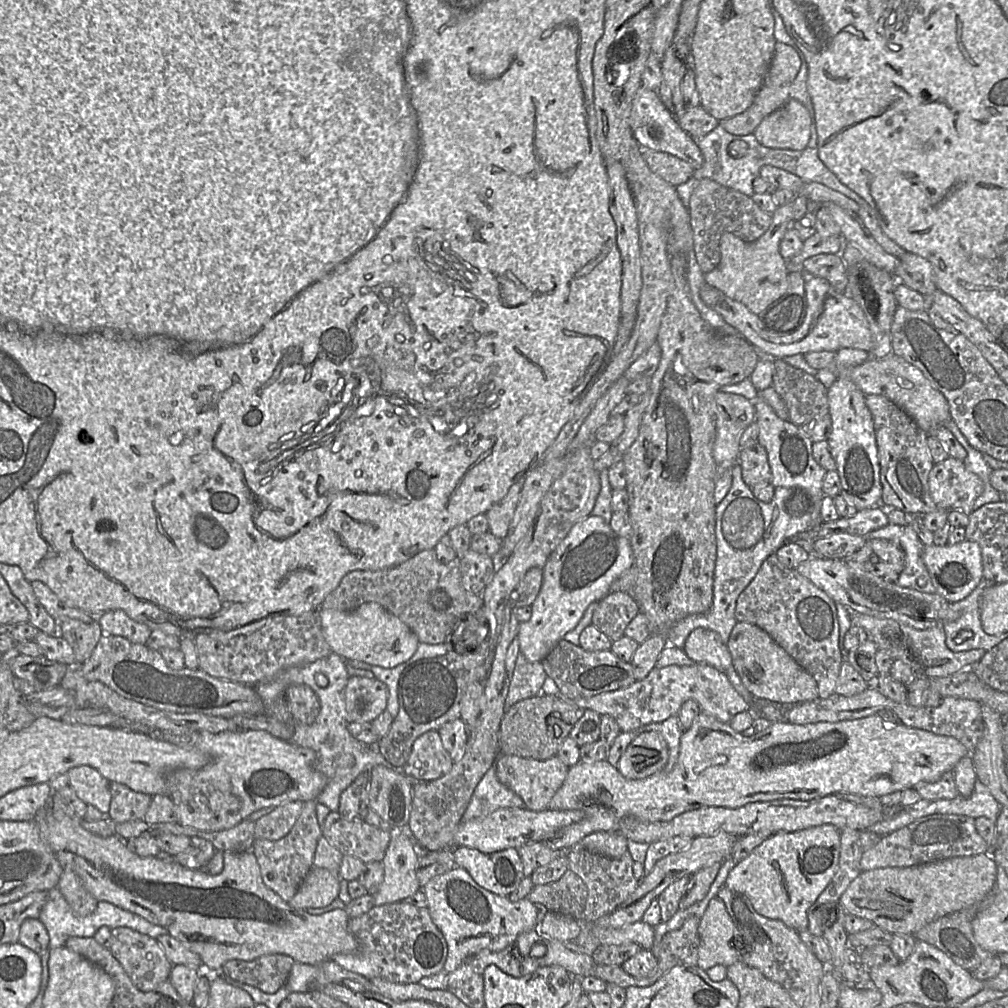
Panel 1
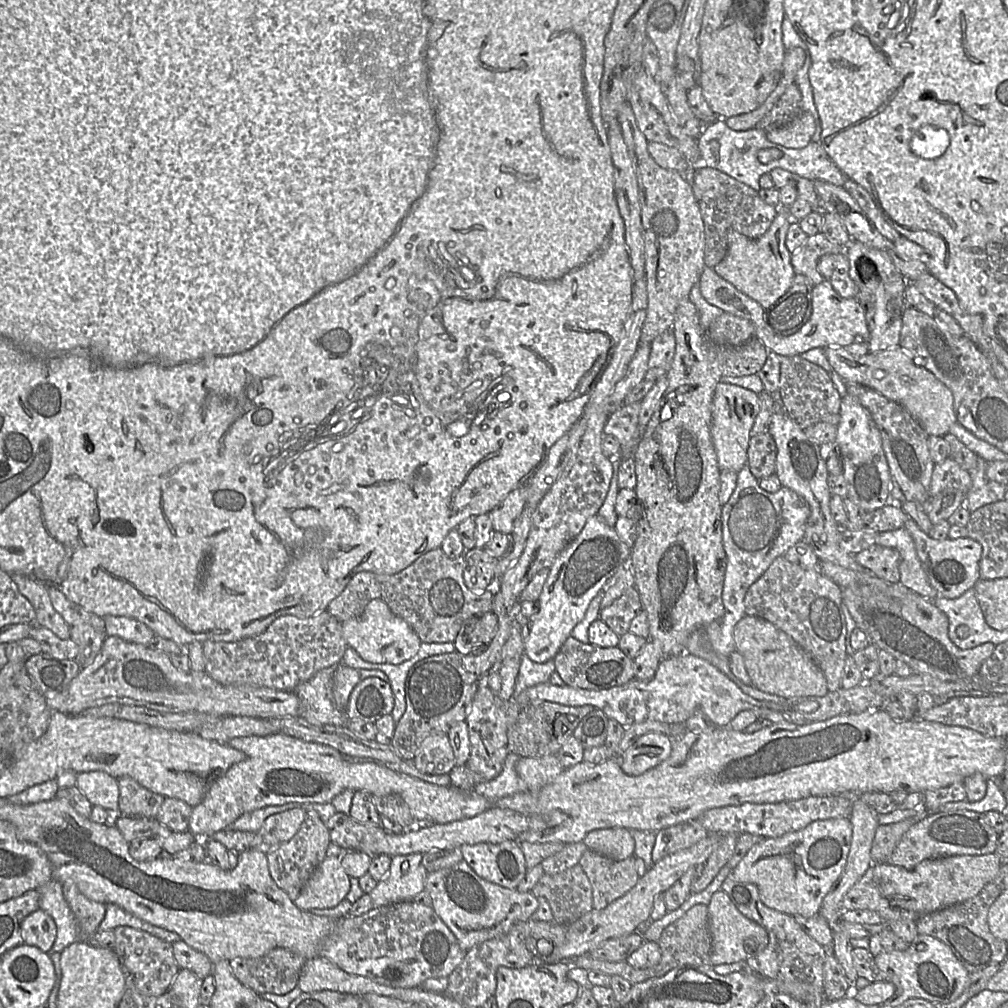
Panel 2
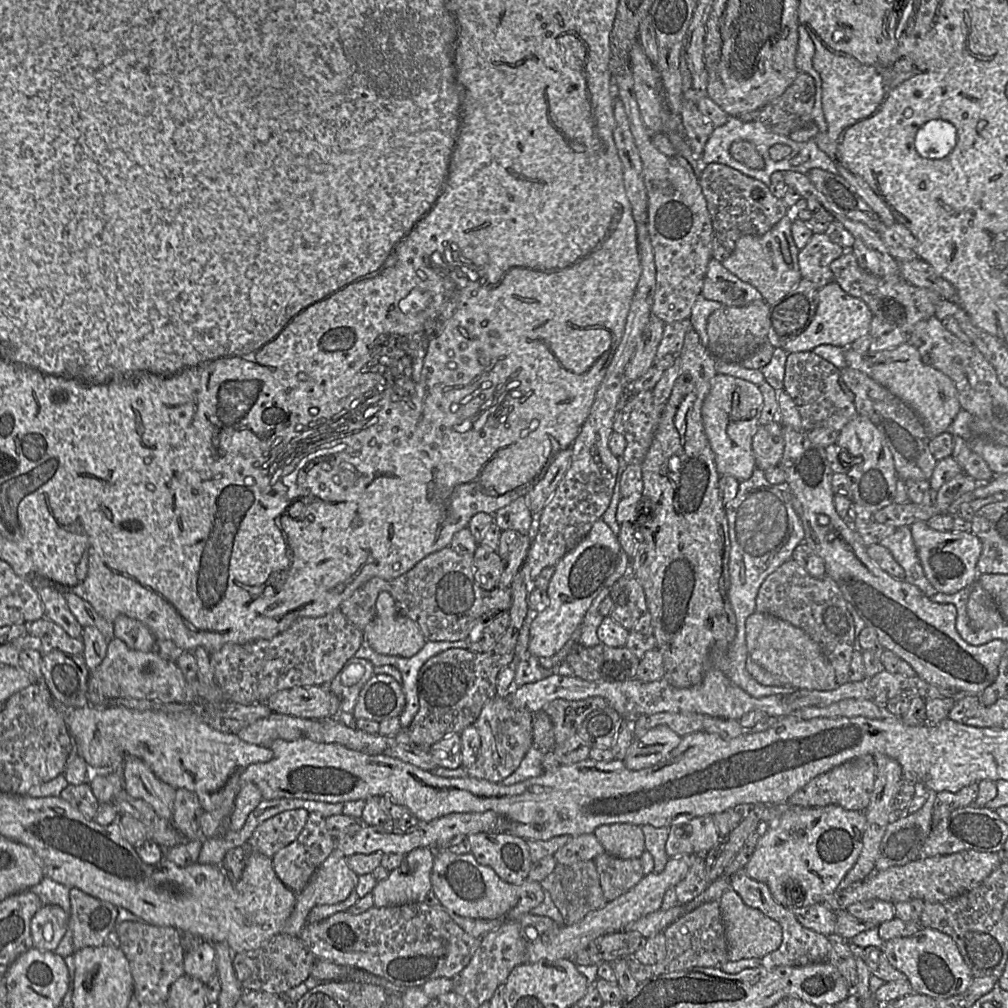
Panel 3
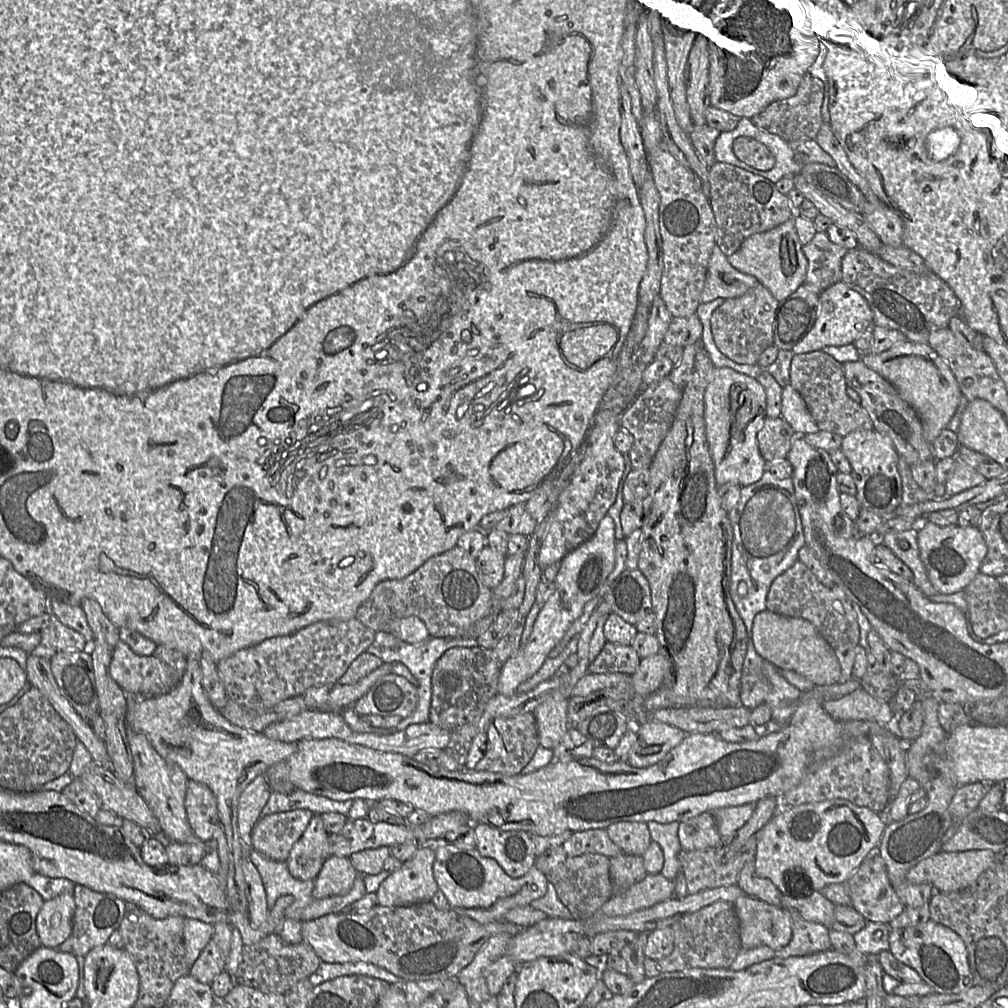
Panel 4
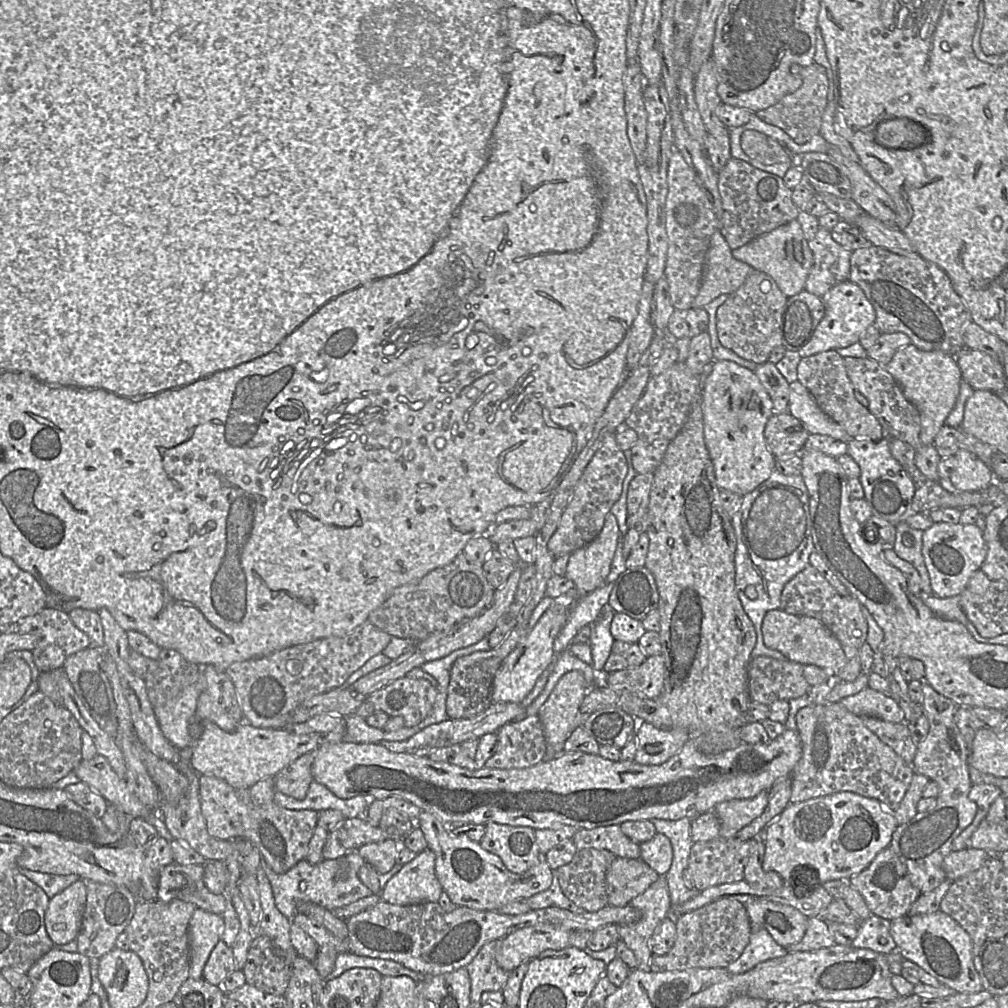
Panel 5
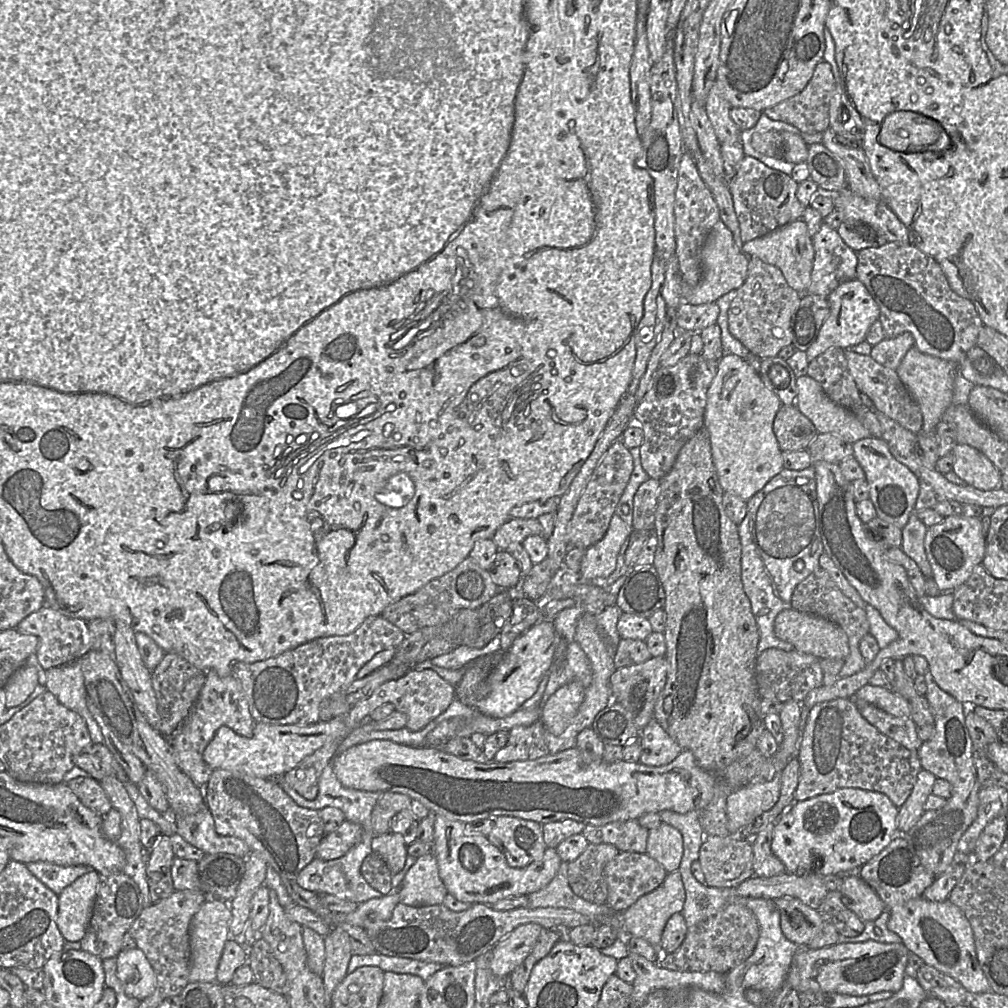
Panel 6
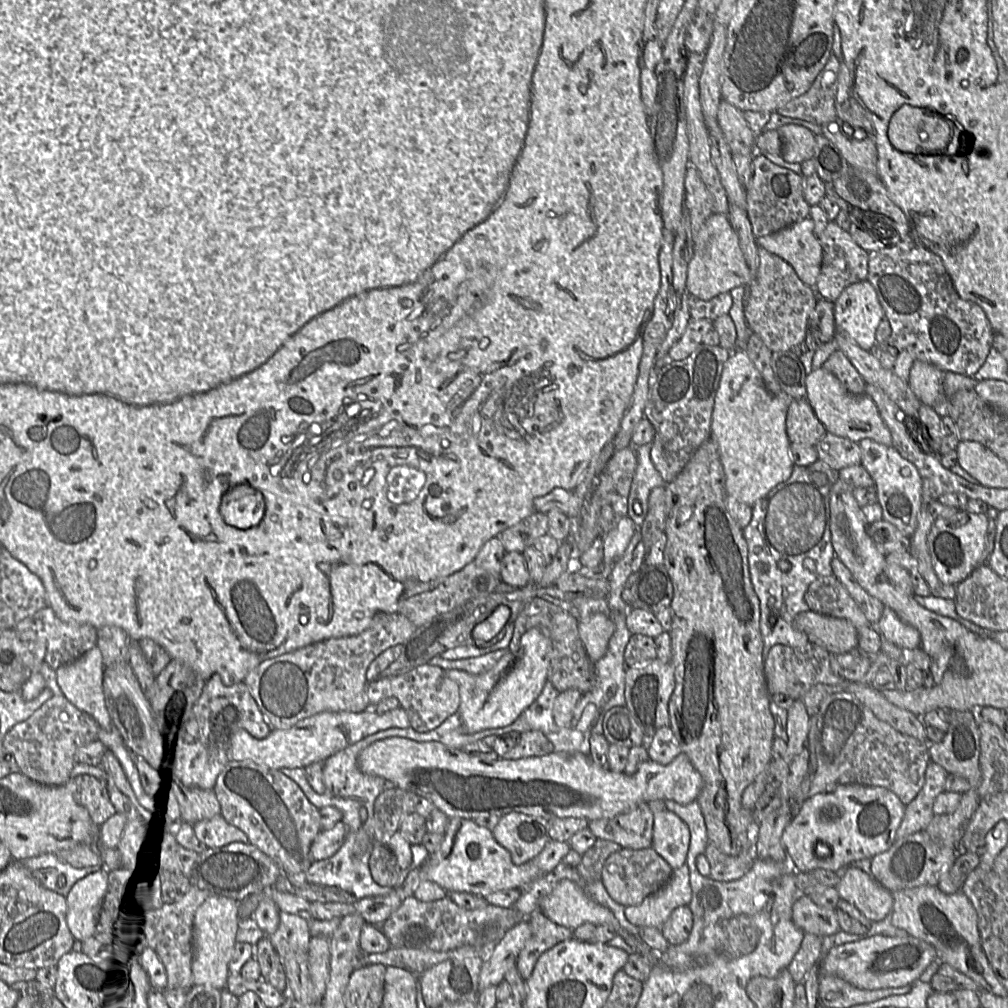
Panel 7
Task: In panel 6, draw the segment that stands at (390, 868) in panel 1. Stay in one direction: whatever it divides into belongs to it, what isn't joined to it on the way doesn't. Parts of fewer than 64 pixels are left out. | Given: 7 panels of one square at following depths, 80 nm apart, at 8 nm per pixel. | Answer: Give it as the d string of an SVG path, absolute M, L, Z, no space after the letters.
M434 853L417 858L405 874L399 890L399 902L410 906L441 904L448 893L439 877Z

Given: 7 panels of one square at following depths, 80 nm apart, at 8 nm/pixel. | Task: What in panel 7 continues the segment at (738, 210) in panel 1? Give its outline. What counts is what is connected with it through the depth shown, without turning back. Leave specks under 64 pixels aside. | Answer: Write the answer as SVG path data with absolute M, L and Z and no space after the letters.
M760 154L754 155L752 166L752 178L745 187L745 210L756 238L773 234L809 217L811 206L803 196L805 177L774 164Z

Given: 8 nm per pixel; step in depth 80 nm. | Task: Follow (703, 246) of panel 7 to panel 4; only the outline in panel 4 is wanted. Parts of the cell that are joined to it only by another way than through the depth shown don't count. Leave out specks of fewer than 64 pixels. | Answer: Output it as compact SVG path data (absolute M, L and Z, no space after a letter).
M715 244L708 262L701 303L708 303L717 298L726 300L739 297L757 284L756 278L735 269Z

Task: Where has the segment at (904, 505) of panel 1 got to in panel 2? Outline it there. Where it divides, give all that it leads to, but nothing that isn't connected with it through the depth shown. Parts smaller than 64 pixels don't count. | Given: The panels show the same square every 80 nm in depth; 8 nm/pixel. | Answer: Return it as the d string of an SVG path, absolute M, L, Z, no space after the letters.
M846 382L846 385L848 393L857 398L869 411L880 431L883 451L892 477L890 490L892 504L902 506L904 501L925 502L930 498L930 484L935 467L928 445L929 435L900 404L889 400L872 388L851 382Z

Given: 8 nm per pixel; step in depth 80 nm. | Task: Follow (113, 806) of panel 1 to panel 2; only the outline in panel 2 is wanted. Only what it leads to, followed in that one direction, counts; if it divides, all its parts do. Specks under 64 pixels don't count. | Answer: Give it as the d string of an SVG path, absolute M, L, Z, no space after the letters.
M127 776L118 779L118 786L119 806L117 812L120 816L154 819L166 798L151 792Z

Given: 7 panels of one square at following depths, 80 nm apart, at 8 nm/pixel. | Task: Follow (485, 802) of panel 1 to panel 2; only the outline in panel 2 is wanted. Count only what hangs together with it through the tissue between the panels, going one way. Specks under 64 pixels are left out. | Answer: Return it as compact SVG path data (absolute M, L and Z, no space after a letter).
M509 753L501 773L490 781L477 783L474 791L488 800L527 791L526 784L515 771L515 764L519 758L520 756Z

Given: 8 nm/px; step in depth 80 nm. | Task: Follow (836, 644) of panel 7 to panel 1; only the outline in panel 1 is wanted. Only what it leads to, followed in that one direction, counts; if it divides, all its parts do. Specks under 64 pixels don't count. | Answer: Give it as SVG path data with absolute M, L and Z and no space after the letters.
M738 622L726 646L743 685L755 697L783 705L794 705L818 698L818 686L814 677L760 627Z

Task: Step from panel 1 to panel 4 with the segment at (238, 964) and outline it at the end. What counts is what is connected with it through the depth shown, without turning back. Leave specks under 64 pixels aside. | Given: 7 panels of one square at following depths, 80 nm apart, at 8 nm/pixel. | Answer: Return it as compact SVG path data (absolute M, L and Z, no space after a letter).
M271 933L252 945L244 945L236 980L265 993L285 995L297 982L313 975L321 964L321 959L306 941L289 944L279 933Z

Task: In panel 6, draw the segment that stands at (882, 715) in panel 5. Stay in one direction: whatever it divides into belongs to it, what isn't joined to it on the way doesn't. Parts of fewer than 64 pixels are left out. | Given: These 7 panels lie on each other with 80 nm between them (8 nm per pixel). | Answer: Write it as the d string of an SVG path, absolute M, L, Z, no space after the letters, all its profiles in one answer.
M867 684L855 693L853 700L865 701L896 717L910 717L908 700L890 689Z

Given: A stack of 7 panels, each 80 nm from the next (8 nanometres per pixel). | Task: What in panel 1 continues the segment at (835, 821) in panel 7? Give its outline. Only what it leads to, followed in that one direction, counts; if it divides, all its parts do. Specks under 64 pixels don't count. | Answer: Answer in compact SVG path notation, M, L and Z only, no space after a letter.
M823 824L797 832L780 832L769 836L730 870L724 886L745 894L754 910L770 919L782 921L797 932L807 929L807 912L833 878L839 862L841 831L831 824Z

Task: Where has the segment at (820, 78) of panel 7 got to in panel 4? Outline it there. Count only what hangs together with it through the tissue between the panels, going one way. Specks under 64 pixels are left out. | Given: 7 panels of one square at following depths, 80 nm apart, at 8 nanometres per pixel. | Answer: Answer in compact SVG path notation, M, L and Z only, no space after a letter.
M806 70L795 94L779 98L753 115L755 123L784 138L786 141L815 139L821 127L821 106L824 97L824 83L814 73Z

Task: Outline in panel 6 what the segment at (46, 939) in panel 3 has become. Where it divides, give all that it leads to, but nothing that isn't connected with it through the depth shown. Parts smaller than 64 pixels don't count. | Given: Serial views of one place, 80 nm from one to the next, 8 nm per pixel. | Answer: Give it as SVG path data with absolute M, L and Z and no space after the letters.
M91 869L58 895L57 926L68 942L81 941L89 925L100 874Z

